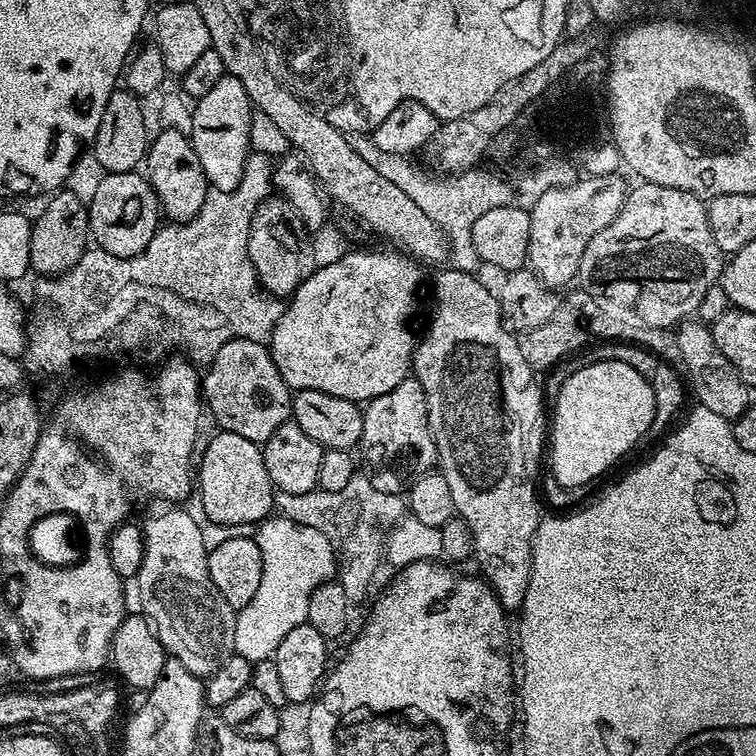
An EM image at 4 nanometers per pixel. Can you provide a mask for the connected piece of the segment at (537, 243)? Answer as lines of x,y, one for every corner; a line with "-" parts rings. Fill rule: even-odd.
616,174
588,176
576,180
568,187
548,189
532,207
528,264
531,271
549,288
560,290
563,284
577,279
580,259
586,246
590,246
590,238
606,230
606,226
618,218
626,195
626,187
618,177

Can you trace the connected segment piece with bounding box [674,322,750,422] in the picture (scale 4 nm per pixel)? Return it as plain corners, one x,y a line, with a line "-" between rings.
692,322
681,323
674,332
680,351
679,367
682,369
683,379
690,389
691,395
692,392
696,395
694,398
696,404
706,406
706,410
732,422
749,408
749,385
744,384
738,370
734,370
734,366
730,366
730,362
726,362
722,350
718,350
718,346
714,346
711,331
703,323
688,323

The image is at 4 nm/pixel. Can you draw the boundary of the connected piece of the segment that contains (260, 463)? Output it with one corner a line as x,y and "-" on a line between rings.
223,430
204,448
204,457
198,460
198,496
204,512
216,524
252,524
256,526
269,515
272,508
274,489
270,482
270,474
266,474
266,462
261,445
250,438
242,438
242,434
234,434

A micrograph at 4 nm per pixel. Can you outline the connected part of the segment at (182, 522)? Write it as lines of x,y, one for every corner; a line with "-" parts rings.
168,506
165,512
160,512
157,516
152,516
148,521
143,521
142,527
144,530
144,557
142,558
142,566
140,572
134,578
134,584
140,591
140,608
139,611
145,618
148,619
148,625
154,630
154,634
158,638
158,642
164,647
165,653
171,659
182,662
182,666
186,666
186,670
190,670
190,674
207,678
213,676
218,670
218,666
222,666
222,662
226,662
226,658
234,655
234,626
236,625
236,612
228,603
226,598
222,598
222,594
218,594
218,586
214,586
214,582
210,578
210,570
208,569
208,553
209,545
204,545
204,532
200,529
200,524
188,512
183,512
183,507

